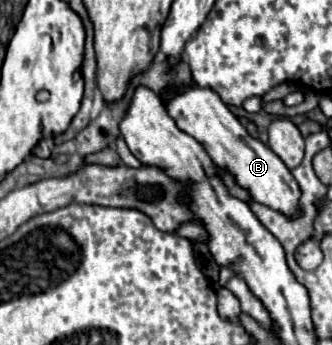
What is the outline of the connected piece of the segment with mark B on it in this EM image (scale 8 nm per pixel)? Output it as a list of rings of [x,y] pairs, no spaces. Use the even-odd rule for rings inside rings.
[[[193,86],[183,94],[177,94],[167,104],[167,112],[183,132],[203,144],[205,152],[221,170],[229,172],[237,180],[237,184],[249,192],[253,202],[265,204],[281,212],[283,216],[297,216],[297,212],[301,212],[301,190],[297,188],[297,182],[293,180],[289,168],[267,144],[253,138],[245,130],[245,126],[233,116],[233,112],[221,102],[221,98],[213,90]]]

